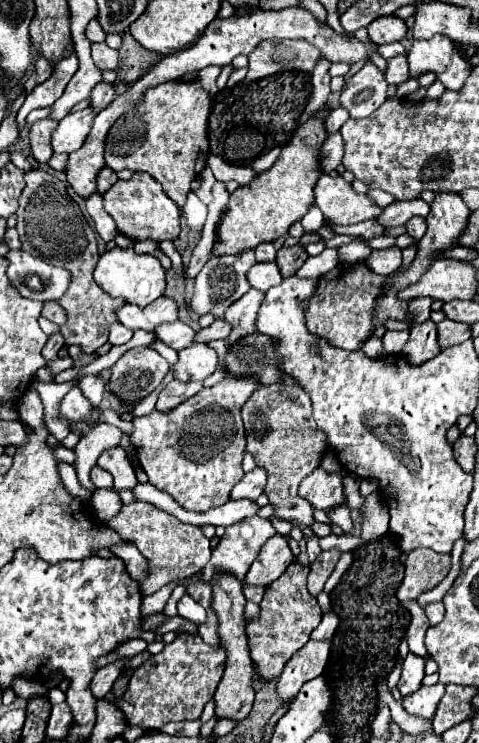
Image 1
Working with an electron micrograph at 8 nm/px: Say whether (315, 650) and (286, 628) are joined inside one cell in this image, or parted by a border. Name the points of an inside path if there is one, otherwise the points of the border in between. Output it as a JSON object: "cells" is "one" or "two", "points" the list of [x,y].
{"cells":"two","points":[[277,679],[282,674],[286,662],[311,639]]}

